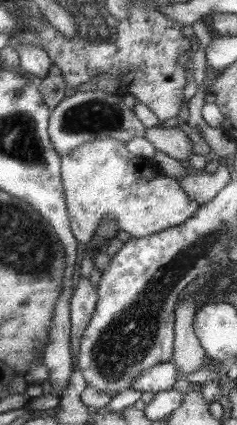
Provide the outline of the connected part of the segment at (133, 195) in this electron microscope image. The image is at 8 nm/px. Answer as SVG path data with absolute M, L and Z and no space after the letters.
M115 138L85 142L78 149L61 157L61 181L64 183L70 227L78 242L88 244L92 241L94 234L98 232L98 226L102 221L108 221L108 218L115 222L118 232L125 231L132 237L142 238L184 224L184 221L194 216L200 208L199 202L181 190L176 178L158 171L153 157L134 156L125 147L125 142Z

